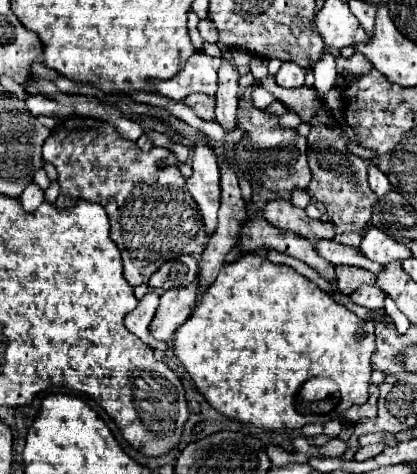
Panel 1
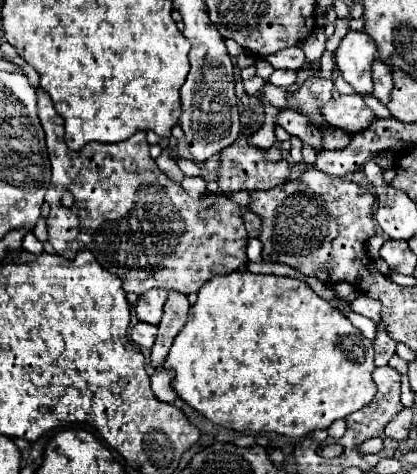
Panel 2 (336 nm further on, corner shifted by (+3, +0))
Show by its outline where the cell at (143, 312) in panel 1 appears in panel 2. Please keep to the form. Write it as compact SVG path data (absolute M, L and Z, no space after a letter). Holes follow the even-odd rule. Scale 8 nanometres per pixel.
M137 322L131 330L131 340L143 348L153 348L157 338L157 326L153 324L145 324L145 322Z

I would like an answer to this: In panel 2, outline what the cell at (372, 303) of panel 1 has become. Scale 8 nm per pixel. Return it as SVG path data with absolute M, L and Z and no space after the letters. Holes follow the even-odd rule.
M361 294L353 300L351 308L353 308L353 312L357 312L361 316L371 318L375 324L381 324L381 302L379 300L373 300L373 298Z

